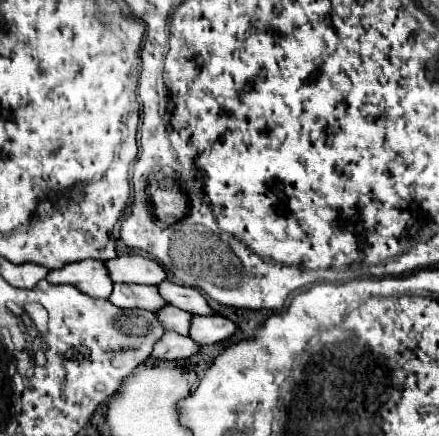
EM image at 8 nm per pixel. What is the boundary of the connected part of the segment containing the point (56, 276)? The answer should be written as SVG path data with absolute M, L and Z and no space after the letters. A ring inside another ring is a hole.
M85 259L77 263L69 263L61 269L53 269L47 273L47 281L53 285L73 285L79 291L107 299L113 289L113 281L109 279L109 271L105 269L103 261Z

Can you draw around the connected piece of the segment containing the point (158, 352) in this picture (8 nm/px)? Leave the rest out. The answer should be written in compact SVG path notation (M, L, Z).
M167 331L161 341L157 341L157 345L153 345L153 353L151 357L155 359L187 359L191 355L195 355L199 351L199 345L185 335Z

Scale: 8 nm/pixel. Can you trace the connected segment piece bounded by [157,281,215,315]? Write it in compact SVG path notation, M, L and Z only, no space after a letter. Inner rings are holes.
M163 281L157 291L161 293L161 297L165 297L165 301L173 307L179 307L187 313L193 313L193 315L209 315L209 313L215 313L205 297L193 289L193 287L185 287L185 285L177 285L177 283L171 283L171 281Z

